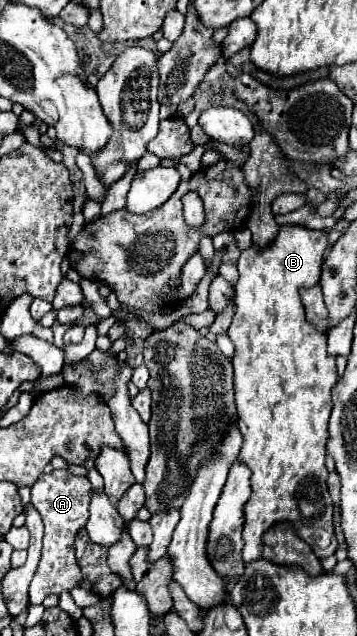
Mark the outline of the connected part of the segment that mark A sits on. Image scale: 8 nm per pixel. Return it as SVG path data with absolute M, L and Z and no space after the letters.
M55 469L49 475L41 475L31 487L31 503L41 513L45 523L43 555L29 589L29 603L39 605L49 593L63 593L79 587L83 573L75 557L75 537L89 519L89 491L91 483L87 477L75 477L65 469Z

